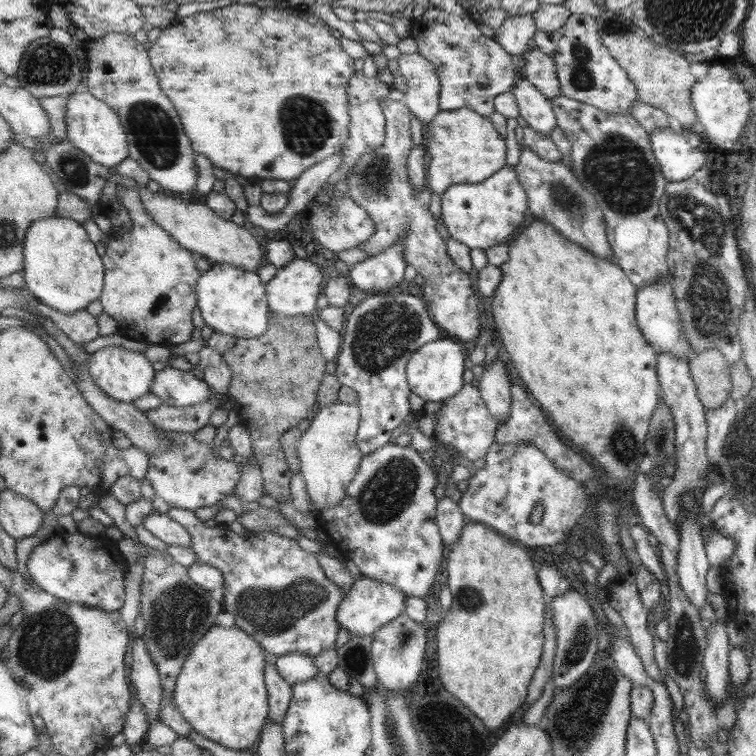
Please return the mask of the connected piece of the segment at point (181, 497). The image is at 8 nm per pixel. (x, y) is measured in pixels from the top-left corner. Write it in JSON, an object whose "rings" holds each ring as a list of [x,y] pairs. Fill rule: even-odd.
{"rings":[[[166,430],[171,441],[177,443],[173,452],[150,456],[149,474],[146,480],[153,484],[155,494],[166,500],[172,507],[195,511],[205,506],[215,506],[227,496],[237,496],[235,489],[243,479],[239,463],[217,456],[211,445],[197,442],[195,434],[181,434]]]}

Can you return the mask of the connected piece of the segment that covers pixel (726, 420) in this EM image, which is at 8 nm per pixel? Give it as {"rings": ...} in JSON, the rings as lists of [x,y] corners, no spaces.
{"rings":[[[730,396],[719,408],[705,412],[706,442],[705,454],[709,463],[715,463],[723,458],[723,441],[727,438],[729,427],[733,424],[738,403]]]}

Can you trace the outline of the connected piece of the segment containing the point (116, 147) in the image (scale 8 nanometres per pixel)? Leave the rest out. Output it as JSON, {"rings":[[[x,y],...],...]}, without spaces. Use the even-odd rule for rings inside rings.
{"rings":[[[89,91],[73,93],[67,96],[64,108],[66,136],[77,148],[92,156],[95,162],[112,169],[130,157],[128,133],[125,132],[124,124],[104,100],[99,100]]]}

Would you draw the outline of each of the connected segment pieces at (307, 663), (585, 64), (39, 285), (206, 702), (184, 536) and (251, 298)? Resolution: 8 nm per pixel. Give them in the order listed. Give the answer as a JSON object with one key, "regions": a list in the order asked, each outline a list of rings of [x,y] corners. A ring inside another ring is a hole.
{"regions":[[[[289,653],[276,658],[275,664],[281,673],[281,676],[289,684],[299,684],[307,682],[313,678],[322,676],[322,672],[317,666],[314,657],[307,656],[303,653]]],[[[570,14],[557,30],[551,32],[537,30],[532,36],[530,45],[537,47],[555,63],[561,95],[590,104],[609,114],[630,112],[633,101],[638,95],[633,84],[627,79],[625,71],[601,44],[592,17]]],[[[68,217],[37,220],[29,227],[24,246],[24,280],[28,289],[43,304],[73,314],[84,311],[91,302],[103,294],[105,267],[103,257],[89,236],[84,223]]],[[[213,625],[201,639],[201,644],[193,648],[193,656],[189,656],[185,668],[177,679],[175,703],[181,714],[193,725],[194,730],[213,742],[243,751],[252,749],[263,732],[265,720],[269,720],[270,704],[265,669],[268,654],[264,647],[244,629],[233,625],[229,628]]],[[[151,513],[145,517],[144,526],[157,538],[172,548],[193,548],[191,533],[168,514]]],[[[215,261],[203,271],[198,282],[198,308],[204,322],[223,334],[237,338],[257,338],[268,331],[271,308],[265,282],[258,272],[237,268],[235,264]]]]}

